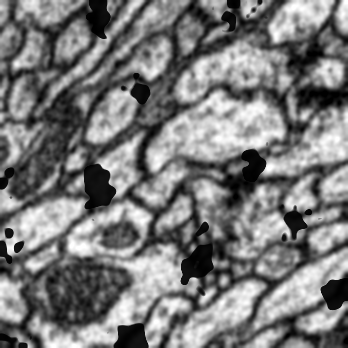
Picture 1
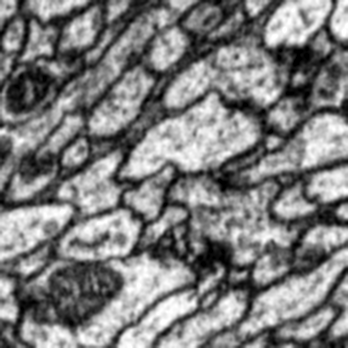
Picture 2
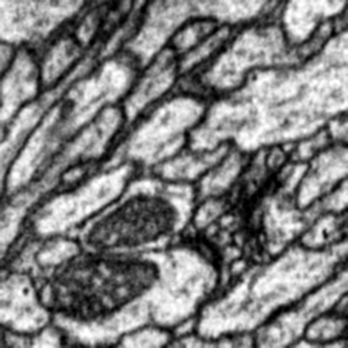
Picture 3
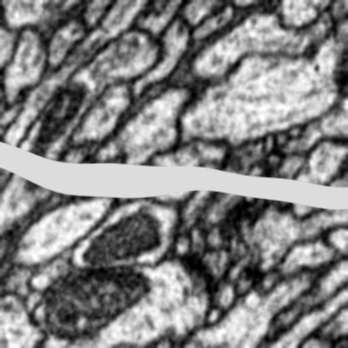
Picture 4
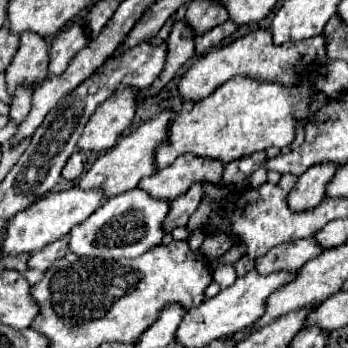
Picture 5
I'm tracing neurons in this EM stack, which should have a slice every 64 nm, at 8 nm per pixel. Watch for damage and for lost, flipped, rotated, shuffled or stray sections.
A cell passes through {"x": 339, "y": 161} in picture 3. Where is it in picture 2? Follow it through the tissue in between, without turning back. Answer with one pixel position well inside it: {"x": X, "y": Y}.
{"x": 292, "y": 206}

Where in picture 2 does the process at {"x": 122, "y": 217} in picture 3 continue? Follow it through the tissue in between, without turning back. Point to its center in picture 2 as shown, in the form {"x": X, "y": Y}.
{"x": 116, "y": 234}

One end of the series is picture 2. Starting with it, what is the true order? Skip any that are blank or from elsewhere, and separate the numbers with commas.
2, 1, 5, 4, 3

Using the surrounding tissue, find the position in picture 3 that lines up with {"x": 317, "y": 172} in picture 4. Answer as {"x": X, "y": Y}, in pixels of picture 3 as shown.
{"x": 315, "y": 184}

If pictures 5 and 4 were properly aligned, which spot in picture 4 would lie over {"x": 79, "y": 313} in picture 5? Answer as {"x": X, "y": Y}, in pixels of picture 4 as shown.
{"x": 76, "y": 329}

